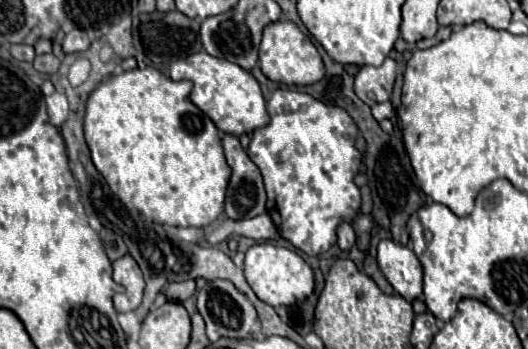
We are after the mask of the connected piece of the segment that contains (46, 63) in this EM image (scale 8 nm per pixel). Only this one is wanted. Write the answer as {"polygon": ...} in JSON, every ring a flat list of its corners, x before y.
{"polygon":[[48,53,48,55,36,55,36,59,34,59,34,69,40,71,40,73,52,75,52,73,58,71,58,67,60,67,60,61,52,53]]}

